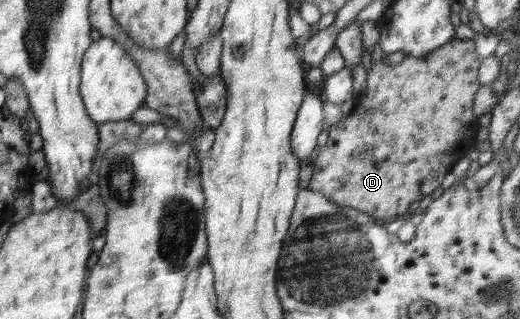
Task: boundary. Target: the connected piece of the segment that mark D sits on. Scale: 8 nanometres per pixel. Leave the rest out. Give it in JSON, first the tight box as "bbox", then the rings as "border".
{"bbox":[308,37,481,219],"border":[[[454,37],[442,47],[429,52],[423,58],[407,55],[403,61],[397,64],[386,62],[386,57],[379,61],[373,61],[368,73],[367,91],[357,98],[357,103],[349,114],[345,114],[345,117],[329,126],[327,143],[320,148],[320,153],[314,161],[313,174],[308,189],[321,193],[326,199],[329,198],[329,202],[335,202],[340,206],[351,206],[351,208],[361,212],[367,212],[369,216],[373,216],[375,219],[393,218],[393,216],[401,215],[409,216],[410,204],[420,201],[424,196],[438,193],[443,178],[451,170],[452,166],[459,158],[465,157],[469,150],[477,144],[476,135],[480,126],[477,122],[478,118],[473,114],[473,99],[475,99],[475,93],[481,86],[478,81],[479,65],[480,60],[475,52],[474,40],[457,37]]]}

